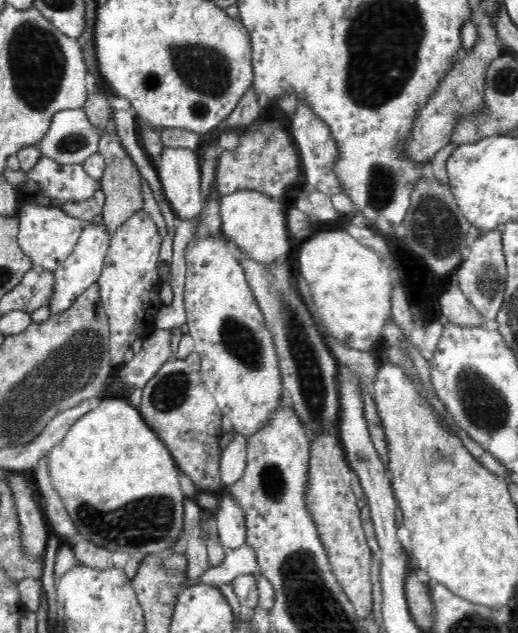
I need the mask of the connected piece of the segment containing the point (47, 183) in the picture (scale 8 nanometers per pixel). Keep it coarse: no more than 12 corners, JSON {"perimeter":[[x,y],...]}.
{"perimeter":[[45,156],[16,190],[28,202],[61,208],[100,189],[81,163]]}

